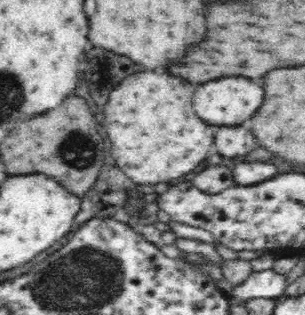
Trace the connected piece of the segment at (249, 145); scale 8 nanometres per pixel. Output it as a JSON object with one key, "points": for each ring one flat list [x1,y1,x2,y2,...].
{"points":[[235,126,235,128,221,128,217,132,215,148,223,158,239,158,257,150,259,142,255,142,255,136,249,130]]}

